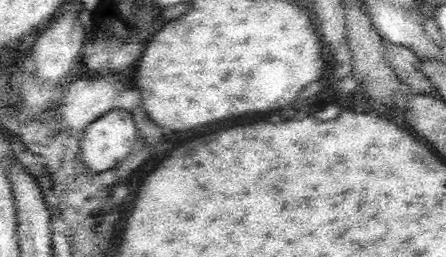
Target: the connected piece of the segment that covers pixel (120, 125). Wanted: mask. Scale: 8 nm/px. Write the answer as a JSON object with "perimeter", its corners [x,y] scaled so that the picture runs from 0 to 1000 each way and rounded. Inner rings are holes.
{"perimeter":[[[253,420],[240,444],[231,444],[226,459],[217,459],[213,475],[204,475],[204,490],[195,490],[186,506],[186,529],[182,529],[186,638],[200,646],[200,661],[209,677],[226,677],[235,661],[249,661],[285,615],[285,599],[294,591],[294,568],[307,545],[312,537],[307,537],[307,498],[303,498],[303,475],[298,475],[298,444],[276,428],[276,420]]]}

